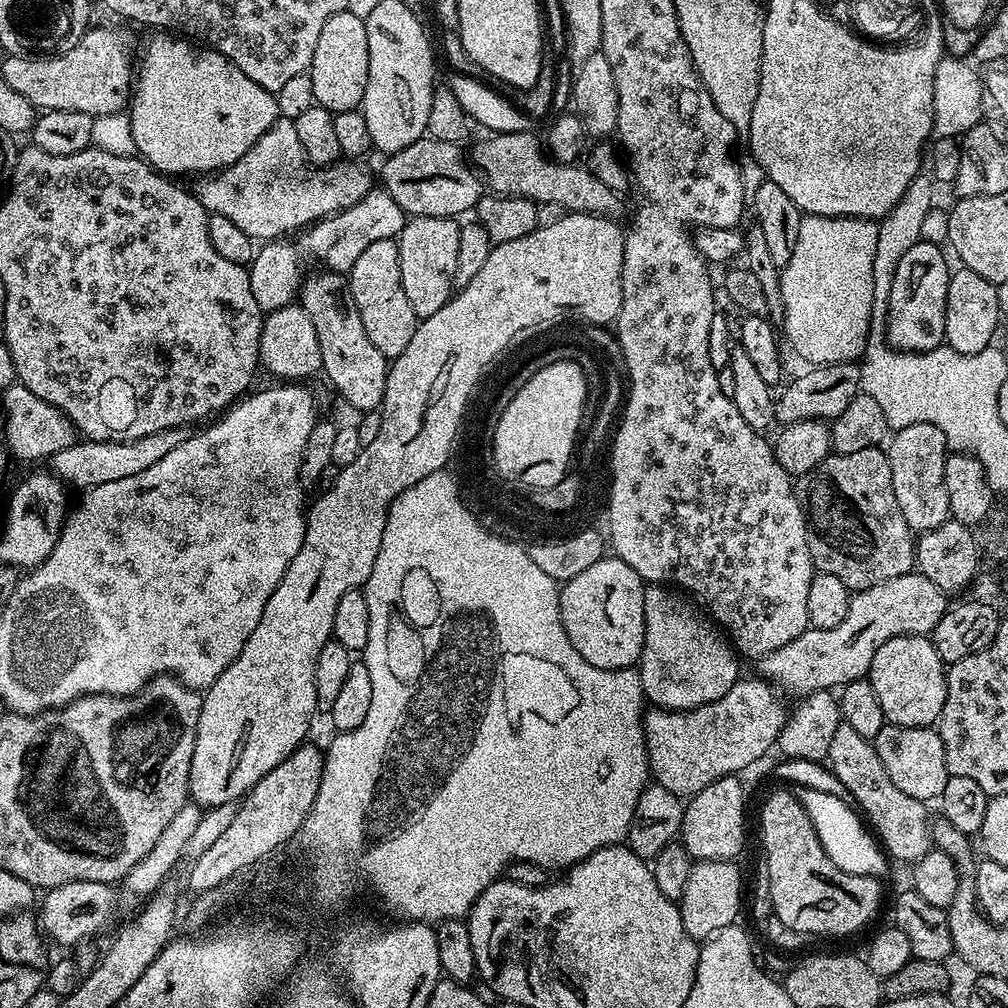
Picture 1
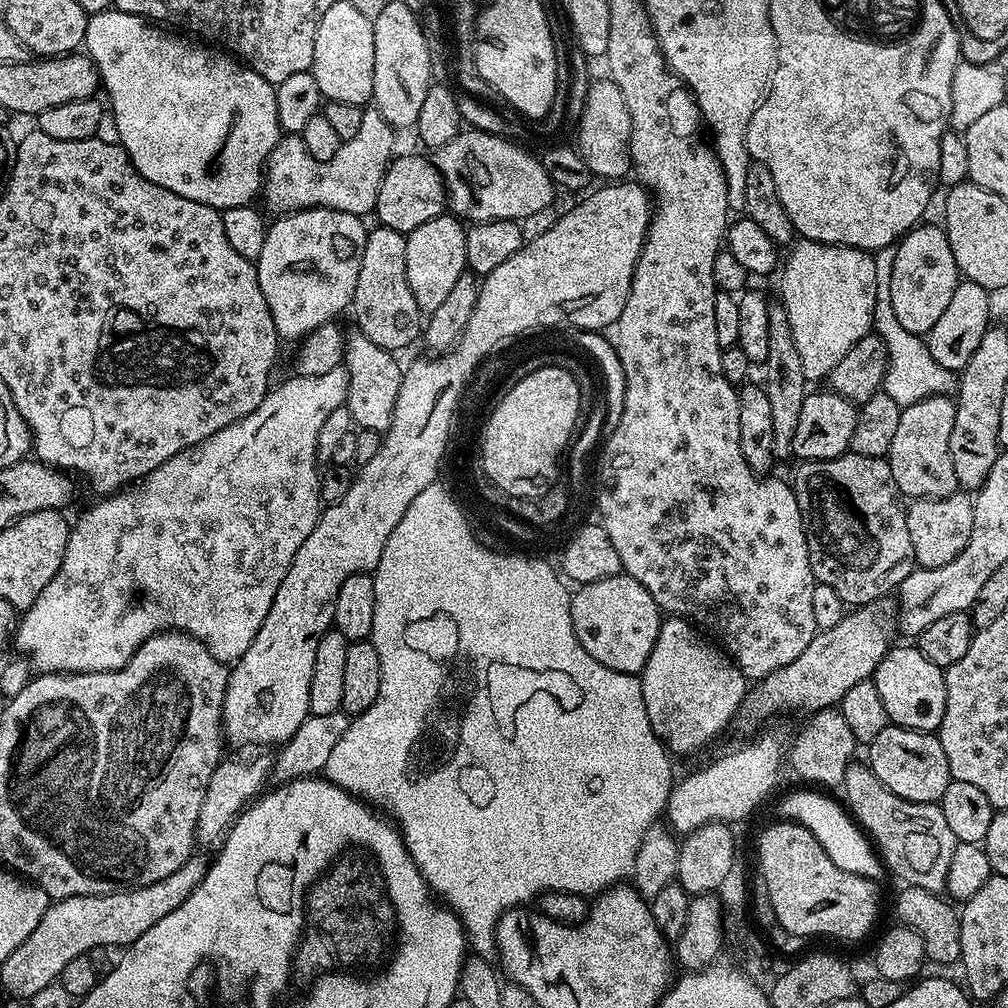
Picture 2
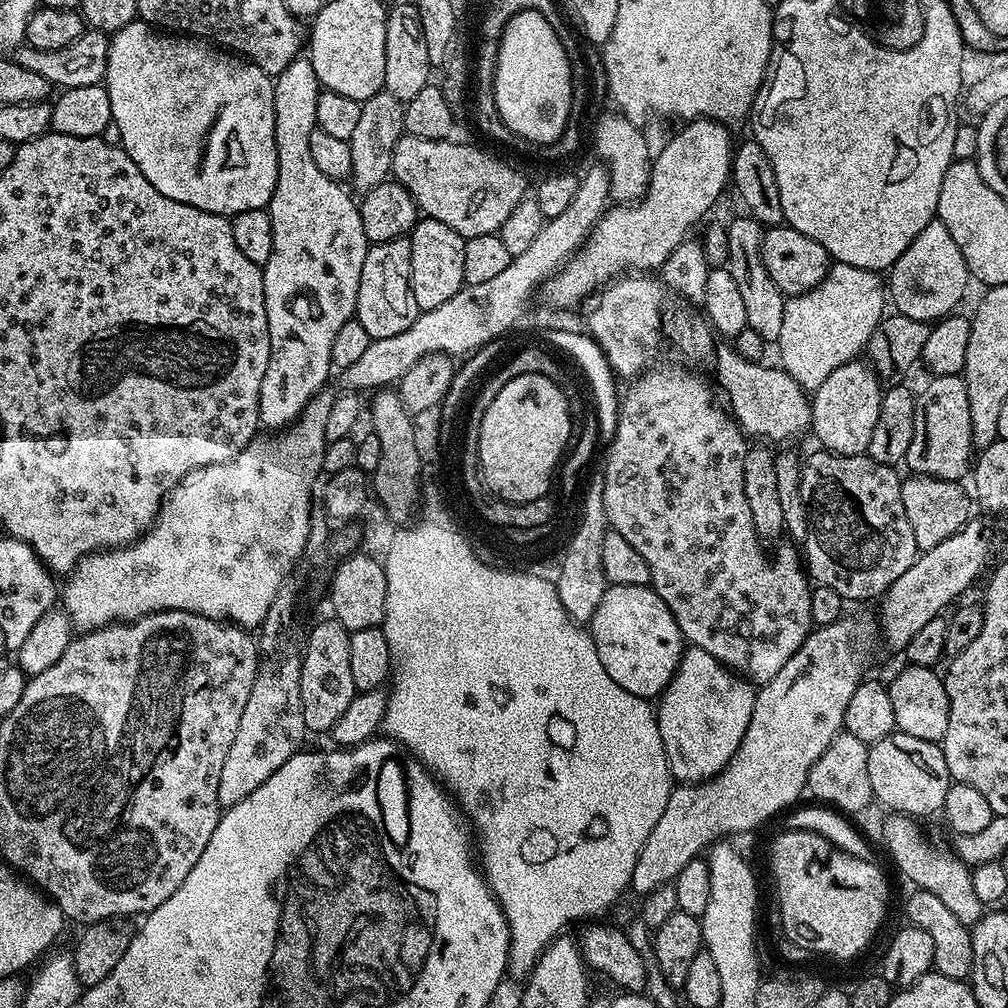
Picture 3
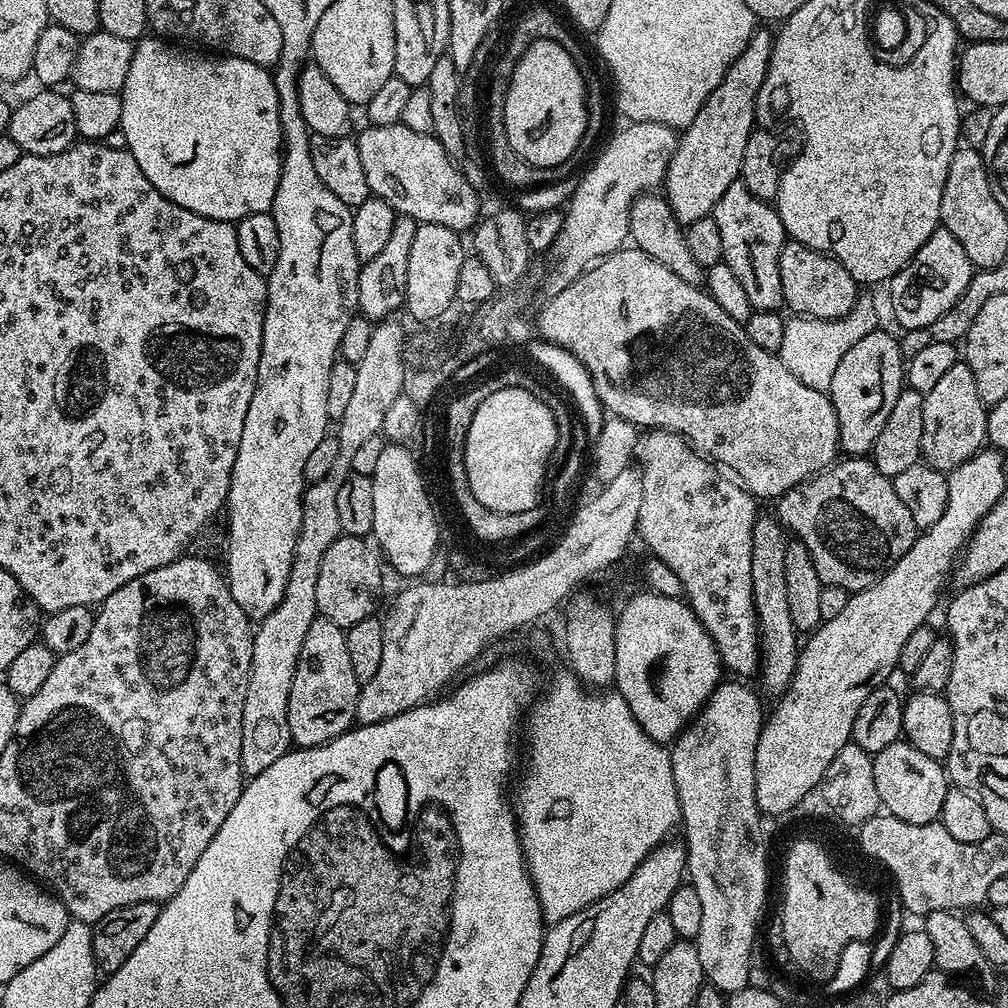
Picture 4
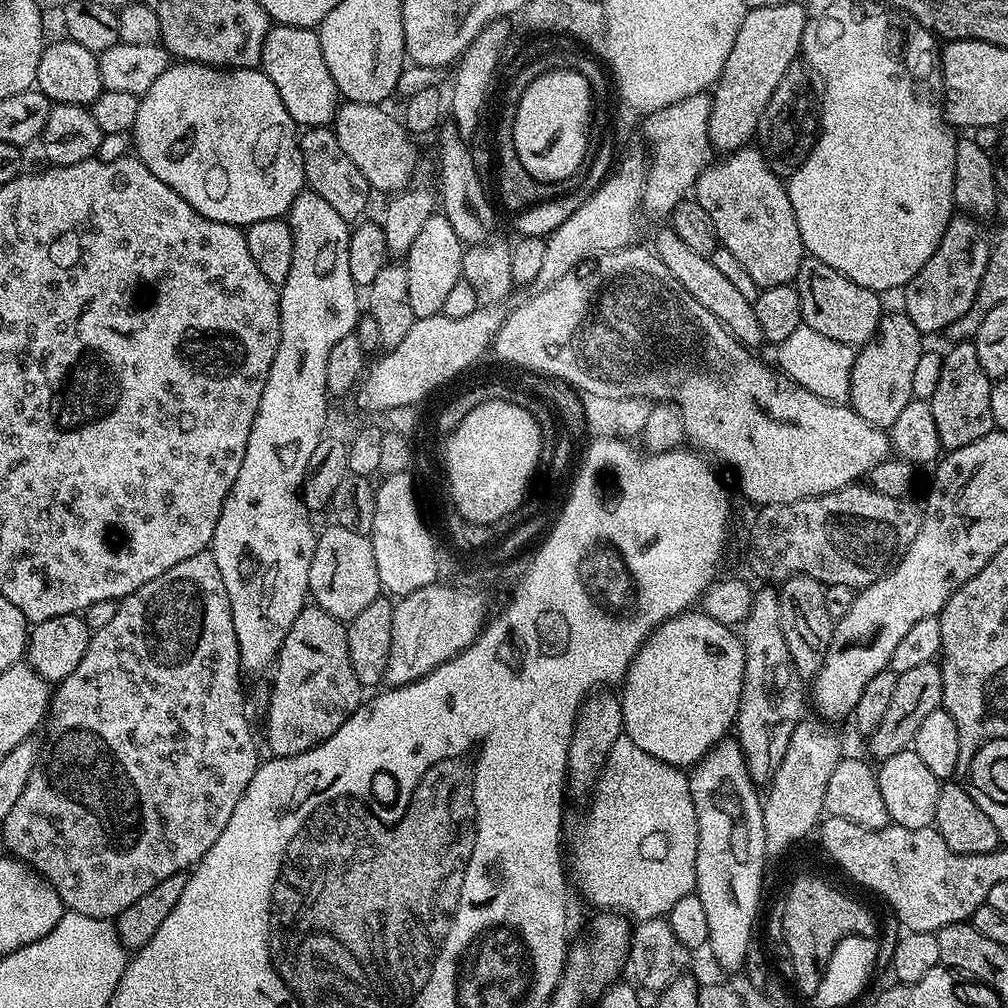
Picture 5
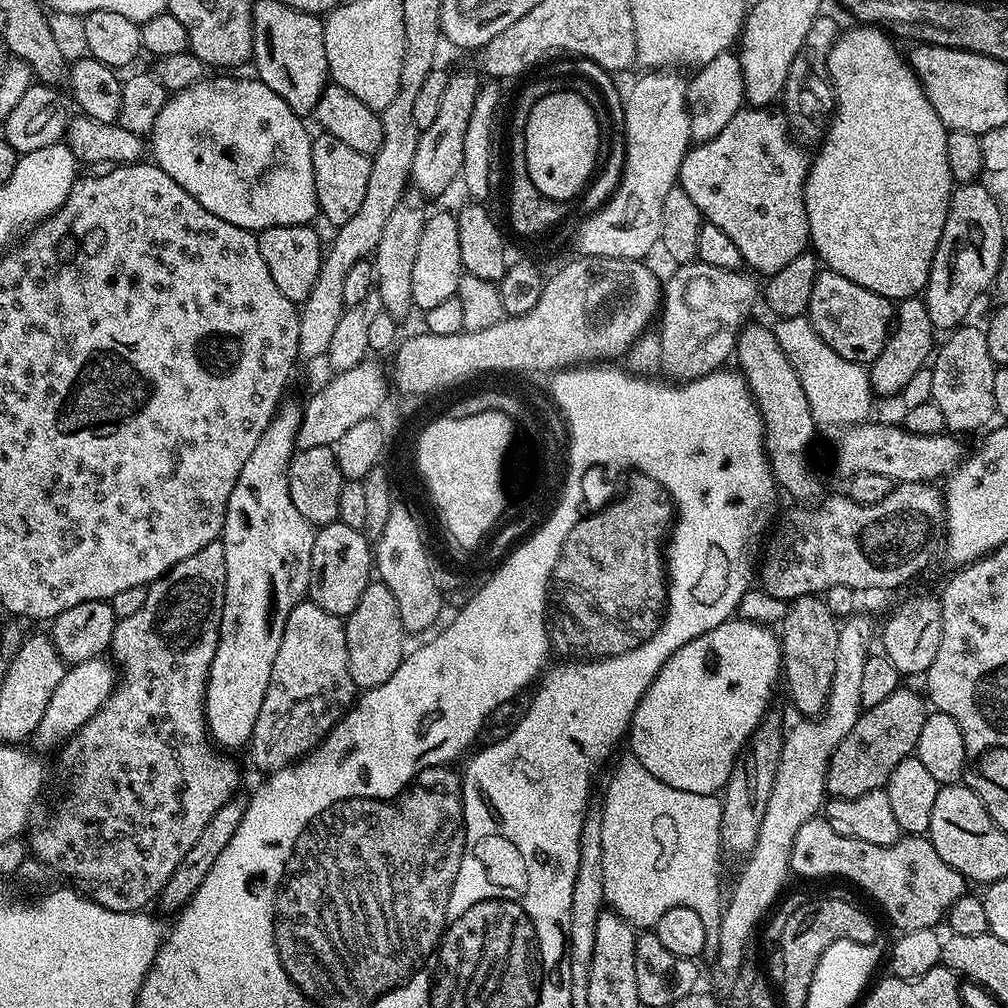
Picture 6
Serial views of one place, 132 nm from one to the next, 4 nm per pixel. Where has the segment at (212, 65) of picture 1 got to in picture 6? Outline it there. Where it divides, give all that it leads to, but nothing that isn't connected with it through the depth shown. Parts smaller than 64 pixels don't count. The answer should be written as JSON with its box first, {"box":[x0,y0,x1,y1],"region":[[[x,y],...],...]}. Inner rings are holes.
{"box":[150,74,318,234],"region":[[[216,74],[213,75],[216,76],[213,80],[205,78],[181,92],[171,93],[167,102],[162,106],[150,133],[151,159],[166,174],[170,174],[170,178],[174,178],[174,182],[178,182],[178,186],[182,186],[182,190],[186,190],[186,194],[190,194],[190,198],[194,198],[202,207],[210,210],[210,214],[222,218],[222,222],[230,222],[253,234],[260,233],[263,228],[273,228],[274,226],[312,224],[317,219],[318,209],[314,190],[314,166],[310,162],[312,136],[304,129],[305,121],[296,116],[294,110],[290,110],[290,106],[286,106],[286,102],[282,102],[282,98],[278,98],[278,94],[274,94],[274,90],[270,90],[270,86],[266,86],[258,78],[247,80],[246,77],[240,75],[244,74]]]}

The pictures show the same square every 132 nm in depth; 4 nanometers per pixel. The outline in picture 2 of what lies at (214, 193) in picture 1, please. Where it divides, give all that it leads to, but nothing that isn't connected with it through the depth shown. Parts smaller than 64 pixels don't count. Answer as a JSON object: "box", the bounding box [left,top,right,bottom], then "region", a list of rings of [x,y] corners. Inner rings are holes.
{"box":[262,106,397,218],"region":[[[375,106],[364,108],[362,127],[354,138],[341,143],[338,154],[329,160],[310,158],[302,138],[298,134],[281,135],[264,169],[262,177],[262,200],[268,203],[267,211],[272,214],[299,212],[302,208],[330,208],[342,210],[361,218],[375,213],[378,190],[388,165],[394,159],[392,147],[397,133],[392,124],[382,118]]]}

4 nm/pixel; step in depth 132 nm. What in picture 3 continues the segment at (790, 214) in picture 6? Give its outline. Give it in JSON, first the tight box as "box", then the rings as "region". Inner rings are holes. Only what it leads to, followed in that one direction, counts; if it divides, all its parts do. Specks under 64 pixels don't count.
{"box":[726,214,786,342],"region":[[[741,214],[737,220],[727,221],[726,227],[730,238],[730,258],[726,267],[730,270],[730,274],[734,274],[734,283],[738,285],[738,294],[746,310],[747,328],[754,330],[754,333],[766,342],[779,341],[786,297],[778,290],[778,286],[774,286],[774,278],[766,274],[766,266],[762,262],[760,240],[764,236],[765,229],[747,214]]]}

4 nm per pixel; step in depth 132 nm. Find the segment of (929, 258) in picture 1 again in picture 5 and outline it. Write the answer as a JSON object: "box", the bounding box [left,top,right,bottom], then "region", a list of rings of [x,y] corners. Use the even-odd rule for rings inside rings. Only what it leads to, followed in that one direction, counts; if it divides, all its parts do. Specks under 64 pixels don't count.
{"box":[902,215,990,334],"region":[[[953,215],[930,262],[926,262],[926,266],[922,266],[922,270],[918,270],[915,278],[903,289],[902,310],[922,334],[943,333],[955,320],[962,318],[966,310],[970,310],[986,274],[990,251],[990,236],[980,229],[980,224],[981,221],[971,215]]]}

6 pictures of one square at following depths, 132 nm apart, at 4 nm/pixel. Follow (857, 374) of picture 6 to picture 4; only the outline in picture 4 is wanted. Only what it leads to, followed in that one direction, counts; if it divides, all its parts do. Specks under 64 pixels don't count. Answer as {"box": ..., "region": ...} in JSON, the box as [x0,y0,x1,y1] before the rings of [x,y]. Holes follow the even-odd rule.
{"box":[778,298,877,392],"region":[[[864,298],[857,299],[855,306],[846,315],[837,320],[819,320],[813,316],[793,315],[785,323],[785,333],[778,353],[780,361],[798,378],[798,382],[806,382],[810,390],[827,392],[830,381],[834,379],[834,370],[838,370],[838,362],[850,350],[858,338],[866,338],[866,334],[877,331],[876,308]]]}

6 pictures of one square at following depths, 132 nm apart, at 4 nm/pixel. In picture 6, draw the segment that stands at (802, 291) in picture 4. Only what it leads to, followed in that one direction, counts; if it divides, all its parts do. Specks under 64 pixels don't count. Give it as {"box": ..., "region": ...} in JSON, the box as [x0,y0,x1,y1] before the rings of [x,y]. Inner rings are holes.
{"box":[806,270,894,366],"region":[[[820,270],[813,280],[806,315],[830,350],[838,350],[850,362],[871,366],[888,341],[894,324],[894,304],[885,296],[874,294],[874,290],[866,290],[866,286],[842,278],[842,274]]]}

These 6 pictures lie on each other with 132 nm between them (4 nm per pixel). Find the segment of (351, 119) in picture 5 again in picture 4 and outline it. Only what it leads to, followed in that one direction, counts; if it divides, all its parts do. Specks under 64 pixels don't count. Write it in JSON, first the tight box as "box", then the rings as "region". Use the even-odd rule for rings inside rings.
{"box":[355,123,482,234],"region":[[[369,123],[368,128],[364,128],[355,137],[356,145],[358,146],[358,158],[362,158],[362,170],[366,173],[366,182],[368,183],[368,191],[373,196],[377,196],[379,200],[387,202],[395,212],[402,216],[409,216],[414,218],[417,224],[437,224],[438,226],[446,226],[450,230],[459,232],[461,234],[467,233],[469,230],[475,229],[478,221],[481,219],[482,212],[480,212],[480,196],[476,193],[476,188],[455,168],[453,157],[446,154],[446,150],[442,146],[442,142],[438,142],[436,137],[431,134],[418,134],[414,130],[410,130],[410,126],[401,124],[373,124]]]}

